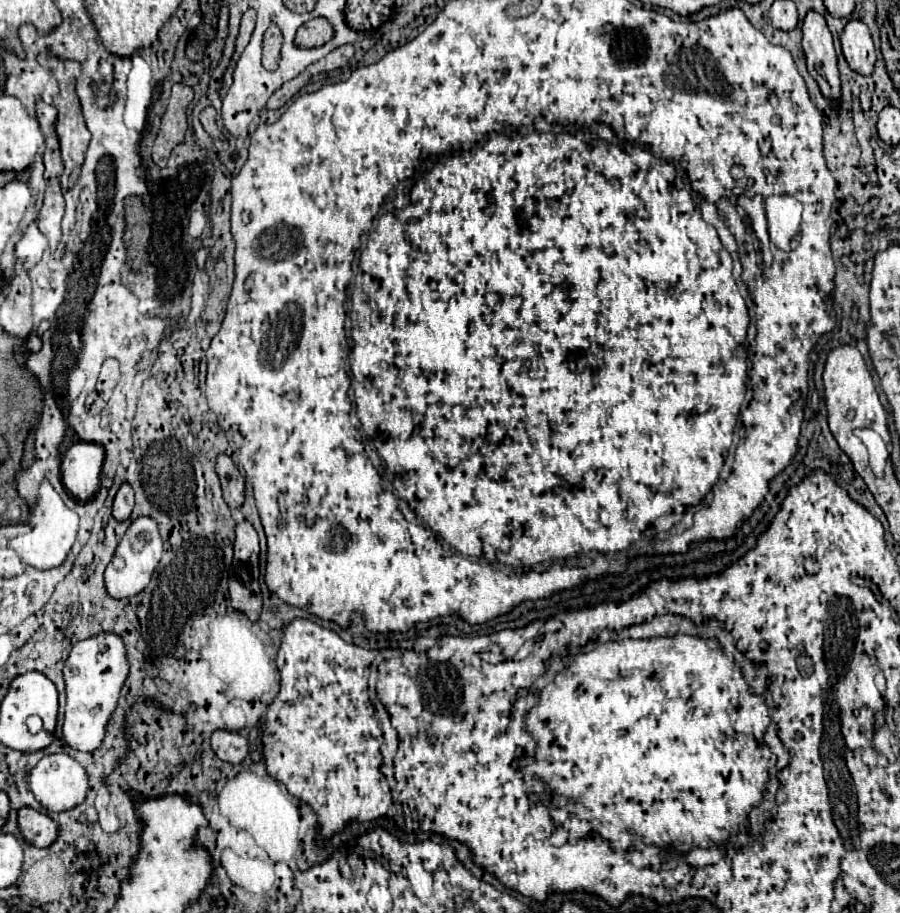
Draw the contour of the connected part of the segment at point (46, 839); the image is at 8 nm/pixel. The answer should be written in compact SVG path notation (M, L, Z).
M23 807L19 811L19 829L23 837L35 847L49 847L59 837L59 825L31 807Z

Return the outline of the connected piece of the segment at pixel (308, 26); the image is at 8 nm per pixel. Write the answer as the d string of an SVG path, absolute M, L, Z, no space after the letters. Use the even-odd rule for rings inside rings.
M315 17L315 19L311 19L299 27L299 31L295 35L295 45L307 47L307 49L321 47L327 41L331 41L333 35L335 35L335 29L331 27L331 23L323 17Z

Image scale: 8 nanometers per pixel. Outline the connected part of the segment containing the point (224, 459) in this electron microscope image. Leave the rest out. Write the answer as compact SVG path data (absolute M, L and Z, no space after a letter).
M219 455L217 457L217 475L221 479L221 487L223 487L223 499L227 501L227 505L231 509L241 507L245 501L245 479L239 473L239 469L235 467L235 463L231 461L231 457L227 455Z

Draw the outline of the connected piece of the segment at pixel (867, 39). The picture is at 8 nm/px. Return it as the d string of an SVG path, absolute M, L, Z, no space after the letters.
M851 19L841 33L841 47L849 67L861 75L871 75L875 65L875 47L863 21Z

